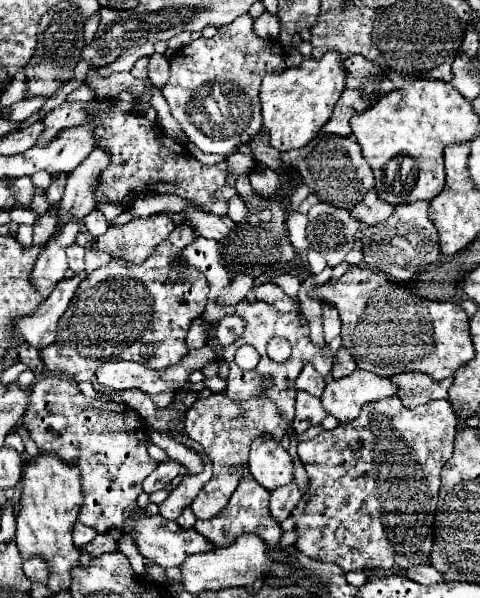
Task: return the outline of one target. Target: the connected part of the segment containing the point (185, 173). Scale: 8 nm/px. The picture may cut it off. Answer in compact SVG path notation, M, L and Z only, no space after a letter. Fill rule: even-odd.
M93 100L81 106L77 106L77 102L65 102L57 106L43 120L47 130L37 140L37 146L47 146L61 130L69 126L81 126L81 122L87 122L87 116L93 116L93 136L97 138L95 148L111 152L109 166L99 174L97 202L121 204L125 198L129 198L129 194L175 194L191 204L201 206L205 212L227 214L225 200L211 202L215 192L227 184L227 164L201 164L182 144L161 132L157 124L145 116L123 112L115 100Z

